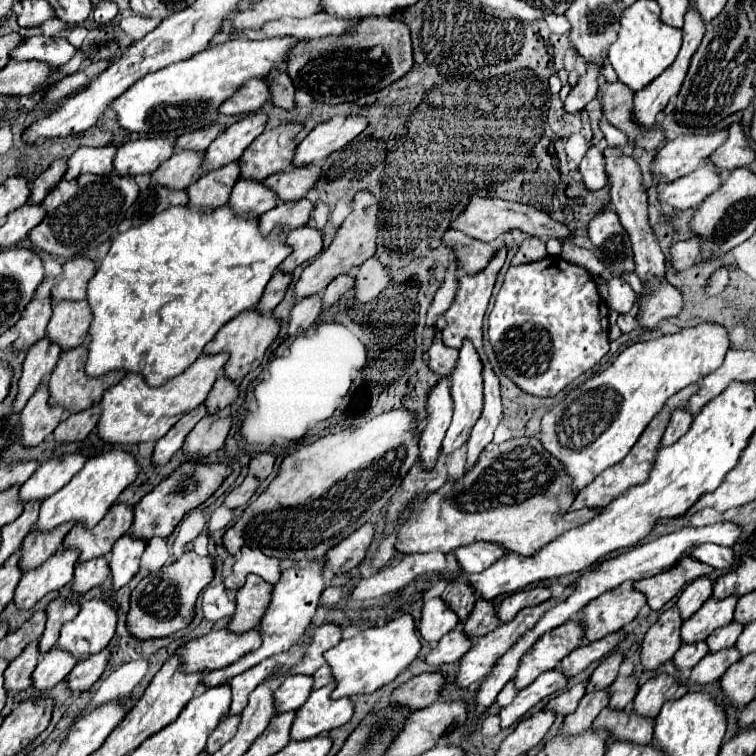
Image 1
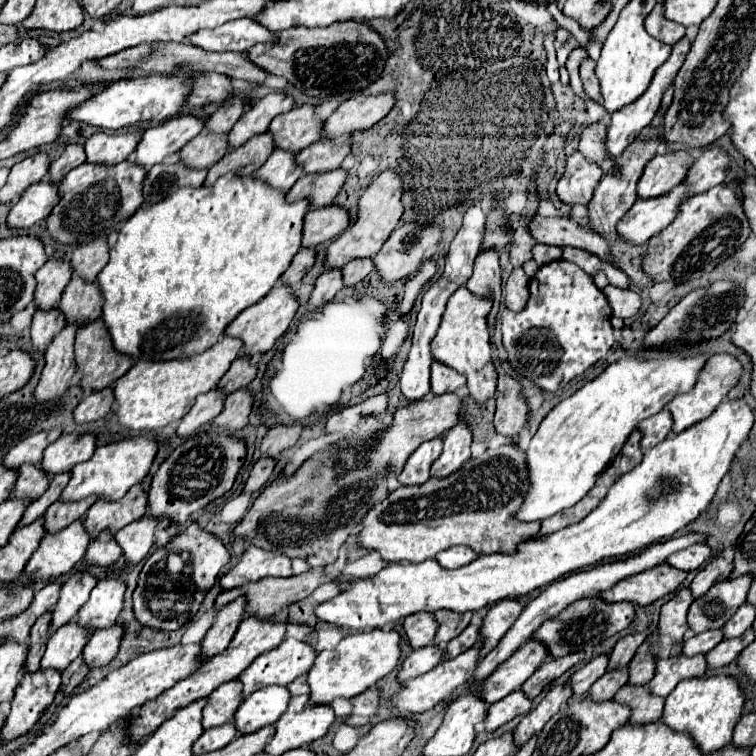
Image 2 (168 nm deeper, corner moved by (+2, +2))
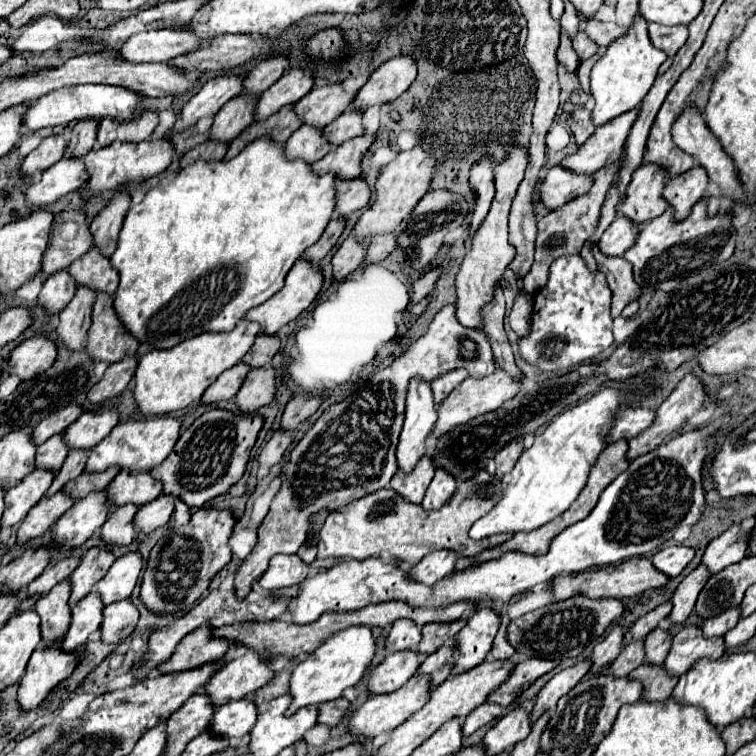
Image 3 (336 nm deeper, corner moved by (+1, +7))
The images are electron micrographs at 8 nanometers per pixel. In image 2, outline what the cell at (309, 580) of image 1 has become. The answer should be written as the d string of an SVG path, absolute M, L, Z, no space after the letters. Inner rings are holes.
M246 616L240 622L240 628L238 628L236 636L232 638L230 646L222 654L218 654L214 658L208 658L196 674L184 678L182 682L176 682L170 690L160 694L156 700L150 700L150 702L142 704L140 710L136 710L138 716L134 714L132 722L130 722L130 738L134 742L142 740L144 736L152 734L164 720L170 720L182 706L188 706L194 700L206 698L220 684L224 684L232 678L238 678L238 674L242 674L242 670L246 670L246 666L250 666L250 662L254 662L254 658L258 658L258 654L264 654L266 650L272 650L274 646L280 646L280 642L284 642L284 636L286 636L286 620L276 620L276 616L270 616L270 618Z

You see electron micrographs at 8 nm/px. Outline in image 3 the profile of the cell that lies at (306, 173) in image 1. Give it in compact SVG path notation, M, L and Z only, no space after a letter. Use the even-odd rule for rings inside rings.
M347 109L335 121L331 121L323 129L323 133L327 135L327 139L331 141L333 147L341 145L343 141L349 141L353 137L363 135L365 133L365 127L363 127L363 109Z

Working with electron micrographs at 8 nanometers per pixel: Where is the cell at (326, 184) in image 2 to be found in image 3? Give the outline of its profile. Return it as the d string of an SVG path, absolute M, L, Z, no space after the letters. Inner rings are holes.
M361 135L351 141L345 141L343 145L331 149L327 157L313 163L313 169L317 173L335 171L341 179L355 179L361 177L361 159L369 151L369 147L375 143L377 135Z

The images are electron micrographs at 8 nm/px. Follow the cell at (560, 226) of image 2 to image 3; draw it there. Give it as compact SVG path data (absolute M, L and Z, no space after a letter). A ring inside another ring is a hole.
M593 247L593 255L597 259L597 269L607 277L612 291L611 315L619 317L619 313L627 307L627 303L639 299L641 289L633 281L631 263L623 257L605 257L599 253L599 247Z

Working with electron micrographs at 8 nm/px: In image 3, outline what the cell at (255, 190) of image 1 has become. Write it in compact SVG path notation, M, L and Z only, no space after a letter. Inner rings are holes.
M305 123L303 127L299 127L289 137L285 151L287 151L289 157L303 157L305 161L315 163L331 151L331 143L323 135L323 129Z

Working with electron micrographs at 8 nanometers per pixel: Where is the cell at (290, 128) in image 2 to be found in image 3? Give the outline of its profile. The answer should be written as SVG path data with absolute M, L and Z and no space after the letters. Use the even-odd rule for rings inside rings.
M331 83L311 89L303 99L295 103L295 111L303 119L303 123L325 127L345 109L349 109L353 99L355 93L345 93L341 83Z

